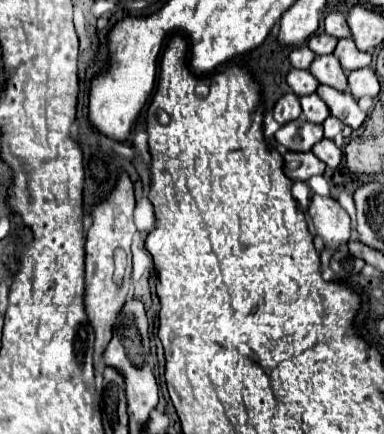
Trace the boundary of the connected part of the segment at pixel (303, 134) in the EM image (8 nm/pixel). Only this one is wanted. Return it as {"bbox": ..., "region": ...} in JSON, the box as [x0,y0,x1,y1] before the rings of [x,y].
{"bbox":[275,117,323,151],"region":[[[303,117],[285,123],[275,133],[275,141],[289,151],[311,151],[311,147],[321,139],[323,139],[323,127],[307,123]]]}

